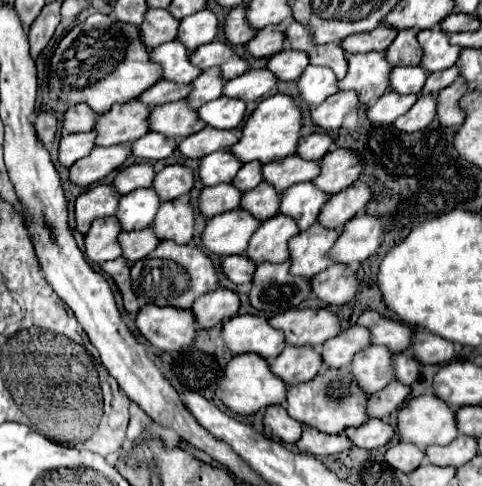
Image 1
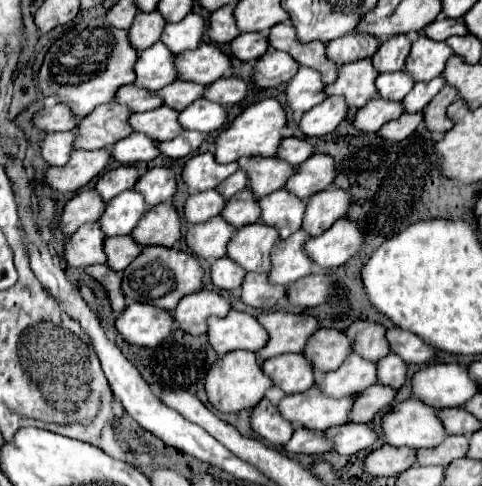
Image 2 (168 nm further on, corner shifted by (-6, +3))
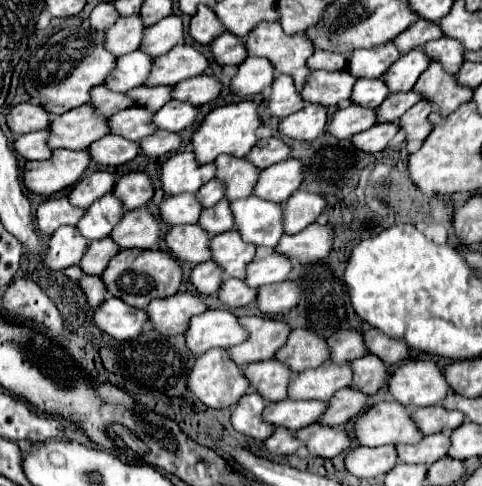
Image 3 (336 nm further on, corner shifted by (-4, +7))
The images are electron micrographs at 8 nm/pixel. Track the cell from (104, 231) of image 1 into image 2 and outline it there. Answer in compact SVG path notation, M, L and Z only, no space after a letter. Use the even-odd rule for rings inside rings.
M90 222L80 226L66 242L64 246L64 258L68 266L74 268L86 268L90 264L102 264L106 262L106 252L102 248L104 234L100 232L98 222Z

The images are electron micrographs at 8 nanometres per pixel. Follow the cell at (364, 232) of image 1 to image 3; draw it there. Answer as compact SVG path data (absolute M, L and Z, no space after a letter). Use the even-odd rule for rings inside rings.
M310 224L298 234L284 234L274 252L288 256L300 264L314 264L324 260L332 250L332 230L324 224Z

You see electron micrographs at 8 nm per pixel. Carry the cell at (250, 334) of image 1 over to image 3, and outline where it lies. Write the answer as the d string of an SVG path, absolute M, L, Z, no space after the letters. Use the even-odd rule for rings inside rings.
M206 310L194 316L184 332L188 350L194 356L210 348L230 348L248 338L248 332L238 324L238 318L228 310Z

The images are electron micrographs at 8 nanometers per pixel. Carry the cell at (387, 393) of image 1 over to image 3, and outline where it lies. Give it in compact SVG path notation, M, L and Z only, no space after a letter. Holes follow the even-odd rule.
M342 388L328 400L328 408L324 410L324 416L320 416L320 420L316 422L324 426L342 426L362 412L366 400L368 396L364 396L360 390Z

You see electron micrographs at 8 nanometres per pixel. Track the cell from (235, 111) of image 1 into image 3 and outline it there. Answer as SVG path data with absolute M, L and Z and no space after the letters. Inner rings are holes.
M170 100L168 104L164 104L164 108L160 108L152 116L152 122L156 124L156 128L168 130L168 132L180 132L180 130L192 126L196 122L196 116L198 116L196 106Z

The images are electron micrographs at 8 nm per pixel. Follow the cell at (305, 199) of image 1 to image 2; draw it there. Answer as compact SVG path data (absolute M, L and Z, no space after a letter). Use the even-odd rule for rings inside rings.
M286 188L272 192L270 196L260 198L262 218L260 222L266 226L276 226L280 238L288 238L296 230L302 228L302 216L306 212L306 200L298 200L298 196L290 196Z

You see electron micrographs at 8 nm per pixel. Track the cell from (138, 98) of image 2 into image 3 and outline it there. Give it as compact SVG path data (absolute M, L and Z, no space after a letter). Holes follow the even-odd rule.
M100 84L100 86L92 88L90 104L96 108L96 112L100 112L100 116L110 118L112 114L116 114L120 110L134 106L134 100L130 100L122 92L112 92L104 84Z

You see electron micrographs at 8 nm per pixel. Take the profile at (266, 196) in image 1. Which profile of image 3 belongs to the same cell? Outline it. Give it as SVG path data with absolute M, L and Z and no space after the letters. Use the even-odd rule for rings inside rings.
M222 198L216 206L202 210L200 220L196 224L200 224L200 228L204 228L210 236L222 234L232 230L234 222L232 222L232 212L230 212L230 202L226 198Z

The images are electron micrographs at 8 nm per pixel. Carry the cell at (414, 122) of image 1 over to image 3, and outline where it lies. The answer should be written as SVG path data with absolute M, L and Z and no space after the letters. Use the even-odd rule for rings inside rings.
M374 124L372 128L368 128L366 132L360 132L352 138L352 146L356 150L374 154L386 148L386 144L392 140L392 136L398 132L398 124Z

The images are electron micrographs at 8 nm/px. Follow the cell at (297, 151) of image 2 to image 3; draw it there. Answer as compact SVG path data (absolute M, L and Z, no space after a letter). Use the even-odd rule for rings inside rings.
M268 138L262 146L252 148L252 152L246 156L256 168L268 168L276 162L282 162L290 156L290 148L280 138Z

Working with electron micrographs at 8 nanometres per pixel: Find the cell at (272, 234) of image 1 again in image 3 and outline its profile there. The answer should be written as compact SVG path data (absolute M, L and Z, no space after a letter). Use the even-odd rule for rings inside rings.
M230 230L224 234L218 234L210 240L212 248L212 260L226 272L226 276L232 278L244 278L246 266L252 262L256 246L244 244L240 234Z

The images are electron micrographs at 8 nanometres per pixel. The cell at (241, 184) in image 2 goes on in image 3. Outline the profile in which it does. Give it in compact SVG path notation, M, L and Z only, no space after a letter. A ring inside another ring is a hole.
M210 180L204 188L200 188L200 192L196 192L196 196L202 208L212 208L224 196L224 184L220 180Z

